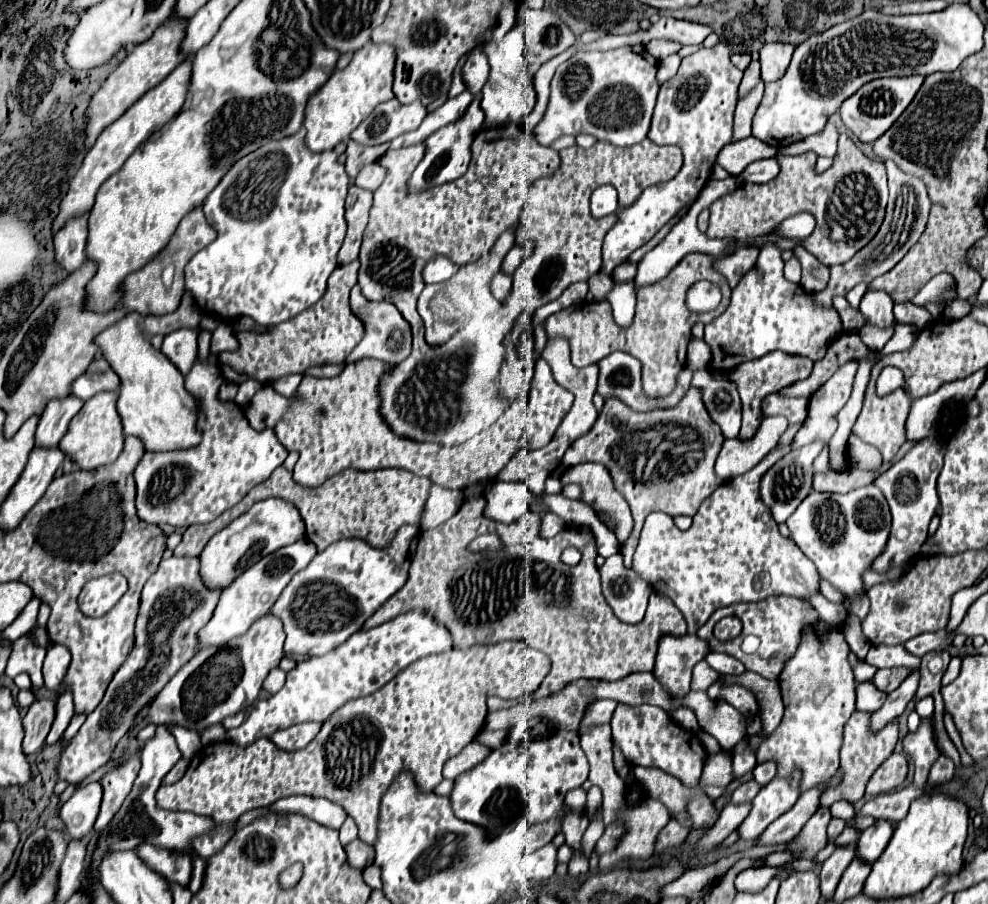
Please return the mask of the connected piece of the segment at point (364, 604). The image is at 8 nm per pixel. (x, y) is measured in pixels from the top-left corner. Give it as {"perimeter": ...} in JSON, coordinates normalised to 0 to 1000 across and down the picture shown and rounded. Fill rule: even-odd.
{"perimeter":[[[411,581],[411,587],[403,587],[399,598],[389,607],[379,607],[364,596],[344,596],[320,612],[312,627],[296,638],[273,676],[287,689],[287,725],[330,725],[356,705],[356,700],[364,698],[370,685],[413,640],[421,601],[423,583]]]}

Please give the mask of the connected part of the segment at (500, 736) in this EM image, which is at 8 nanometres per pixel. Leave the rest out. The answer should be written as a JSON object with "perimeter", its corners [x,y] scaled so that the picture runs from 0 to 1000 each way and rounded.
{"perimeter":[[[488,809],[482,817],[488,822],[488,824],[492,824],[492,826],[496,826],[496,829],[502,829],[502,826],[506,826],[510,820],[512,820],[512,815],[514,815],[514,809]]]}

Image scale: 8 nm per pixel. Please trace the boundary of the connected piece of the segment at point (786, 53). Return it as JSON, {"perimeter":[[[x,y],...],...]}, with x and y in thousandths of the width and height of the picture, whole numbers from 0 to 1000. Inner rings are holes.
{"perimeter":[[[775,48],[769,54],[769,72],[771,72],[773,92],[785,90],[796,81],[804,54],[806,52],[802,48]]]}

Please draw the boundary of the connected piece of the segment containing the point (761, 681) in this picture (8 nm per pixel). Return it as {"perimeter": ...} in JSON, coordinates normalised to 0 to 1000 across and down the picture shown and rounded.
{"perimeter":[[[755,742],[749,749],[733,749],[737,756],[747,756],[753,758],[755,762],[763,764],[763,769],[767,771],[767,791],[771,795],[771,804],[773,804],[773,815],[779,813],[791,798],[794,791],[794,780],[791,780],[791,771],[789,771],[789,762],[787,762],[787,753],[777,753],[761,742]]]}

